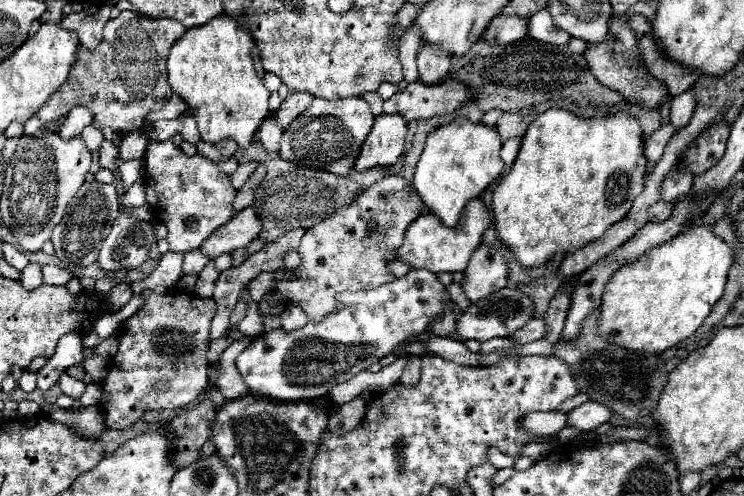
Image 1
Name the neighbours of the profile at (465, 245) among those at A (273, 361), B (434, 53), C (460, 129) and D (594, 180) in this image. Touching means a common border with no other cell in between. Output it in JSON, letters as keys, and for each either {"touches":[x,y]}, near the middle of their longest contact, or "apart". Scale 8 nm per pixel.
{"A":{"touches":[424,269]},"B":"apart","C":{"touches":[459,215]},"D":{"touches":[492,215]}}

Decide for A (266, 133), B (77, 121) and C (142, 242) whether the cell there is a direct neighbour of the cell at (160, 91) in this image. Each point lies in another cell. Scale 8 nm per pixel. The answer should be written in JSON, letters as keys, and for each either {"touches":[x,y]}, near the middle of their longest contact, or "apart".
{"A":"apart","B":{"touches":[85,106]},"C":"apart"}

